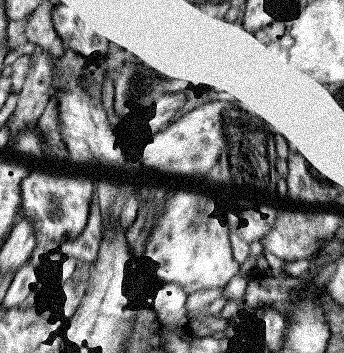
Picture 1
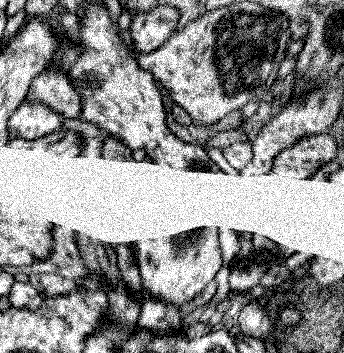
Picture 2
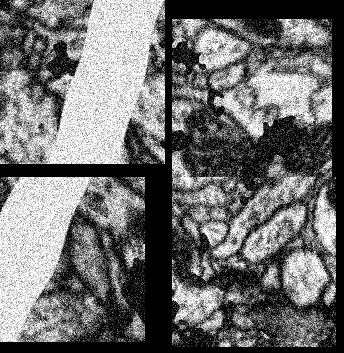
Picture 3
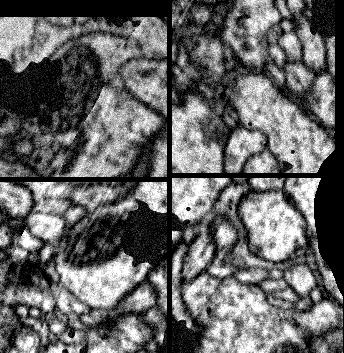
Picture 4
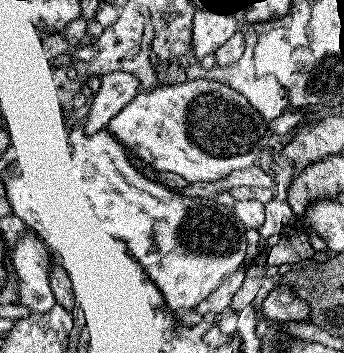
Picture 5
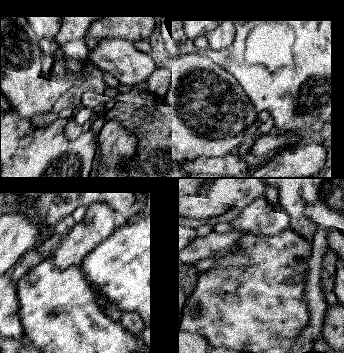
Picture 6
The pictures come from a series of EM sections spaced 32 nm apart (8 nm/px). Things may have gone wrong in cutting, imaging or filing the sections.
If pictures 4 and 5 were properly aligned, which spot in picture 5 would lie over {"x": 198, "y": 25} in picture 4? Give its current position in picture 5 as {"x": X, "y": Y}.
{"x": 66, "y": 54}

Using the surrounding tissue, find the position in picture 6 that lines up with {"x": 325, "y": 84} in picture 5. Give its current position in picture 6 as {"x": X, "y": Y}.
{"x": 307, "y": 111}

